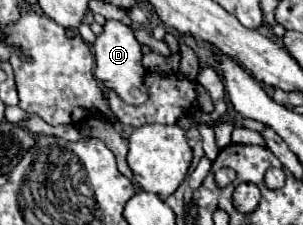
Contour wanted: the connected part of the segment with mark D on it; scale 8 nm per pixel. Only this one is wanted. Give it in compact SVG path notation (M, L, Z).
M109 19L103 25L101 35L97 35L93 51L95 51L95 77L105 85L113 87L127 103L143 103L141 79L145 75L145 67L141 65L141 57L143 57L141 43L135 39L133 29L121 21Z

